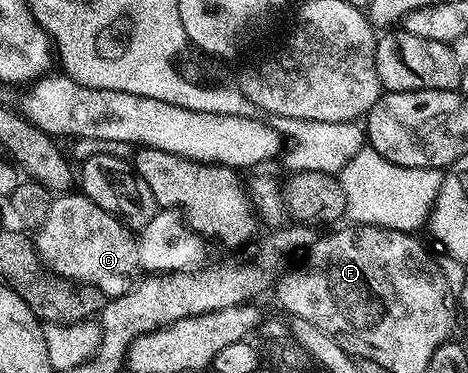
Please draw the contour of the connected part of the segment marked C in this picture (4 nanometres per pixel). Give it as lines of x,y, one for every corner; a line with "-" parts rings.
82,192
58,195
49,208
49,216
45,216
45,224
34,231
33,241
48,270
97,288
108,299
129,292
141,280
136,235
122,218
97,208

